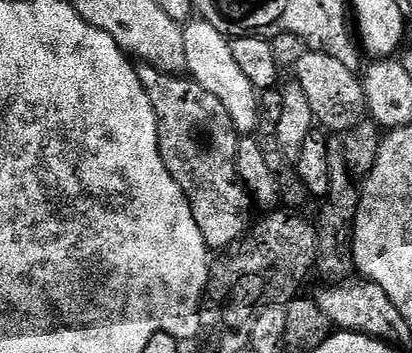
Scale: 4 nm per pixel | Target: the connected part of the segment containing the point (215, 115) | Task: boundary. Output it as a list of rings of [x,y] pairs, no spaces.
[[[144,64],[137,66],[137,75],[141,77],[143,88],[151,100],[157,113],[159,129],[161,131],[161,148],[165,165],[183,183],[193,205],[195,222],[203,232],[204,240],[210,249],[228,249],[237,244],[249,233],[255,202],[246,185],[241,181],[239,168],[236,166],[239,135],[233,127],[231,116],[223,104],[211,92],[201,87],[192,77],[165,74],[153,66]]]

